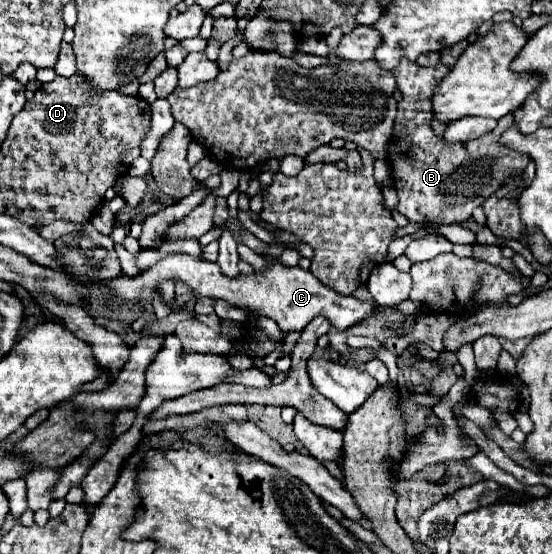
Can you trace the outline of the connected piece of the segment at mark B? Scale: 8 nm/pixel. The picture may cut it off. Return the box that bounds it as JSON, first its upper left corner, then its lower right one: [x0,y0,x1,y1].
[388,60,530,224]

